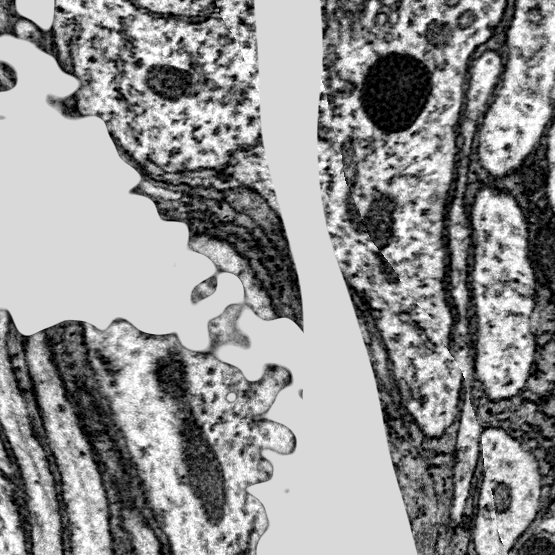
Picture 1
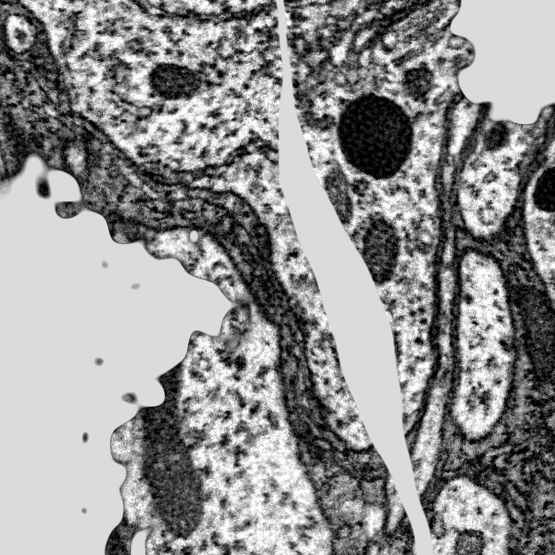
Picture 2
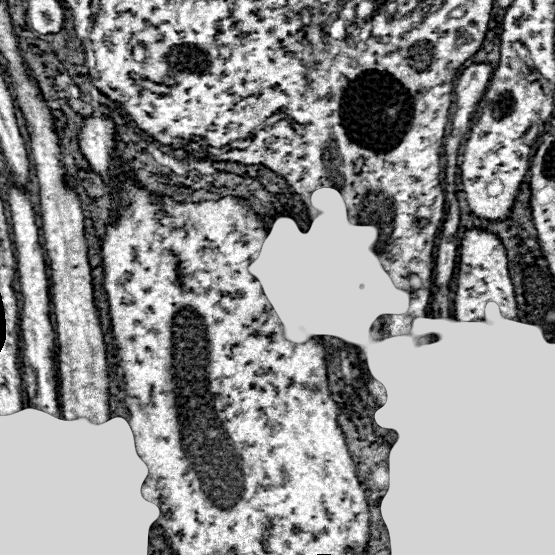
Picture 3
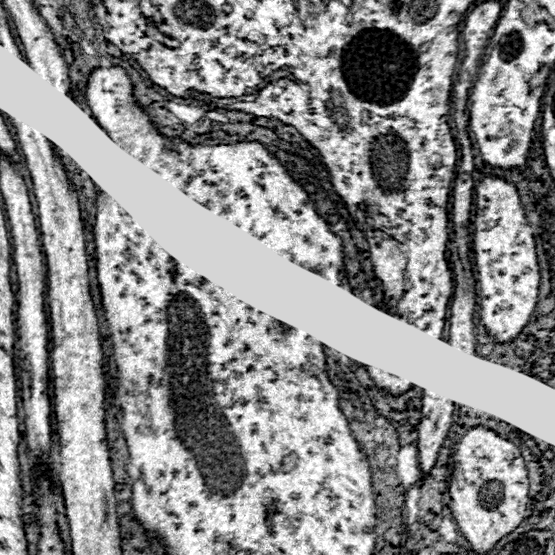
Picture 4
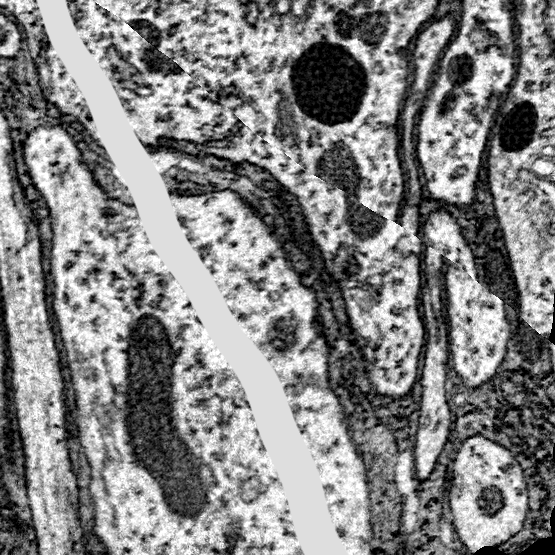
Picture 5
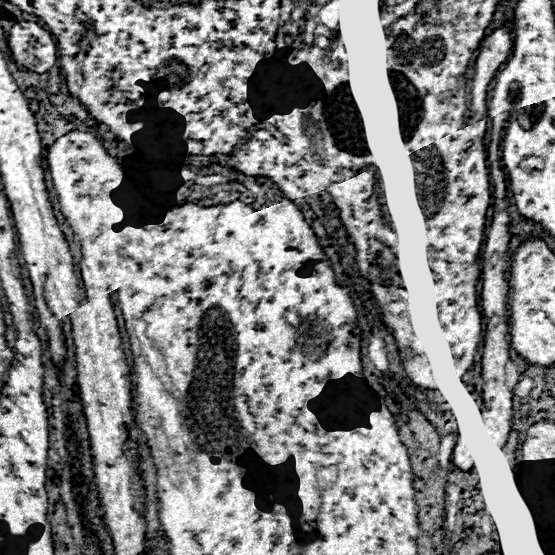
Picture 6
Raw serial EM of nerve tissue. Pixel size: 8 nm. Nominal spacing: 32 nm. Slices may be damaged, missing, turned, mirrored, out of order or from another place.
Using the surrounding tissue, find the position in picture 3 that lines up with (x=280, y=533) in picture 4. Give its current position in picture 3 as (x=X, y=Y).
(x=275, y=549)

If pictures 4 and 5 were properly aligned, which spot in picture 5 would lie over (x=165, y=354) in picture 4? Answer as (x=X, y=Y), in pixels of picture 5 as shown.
(x=126, y=381)

